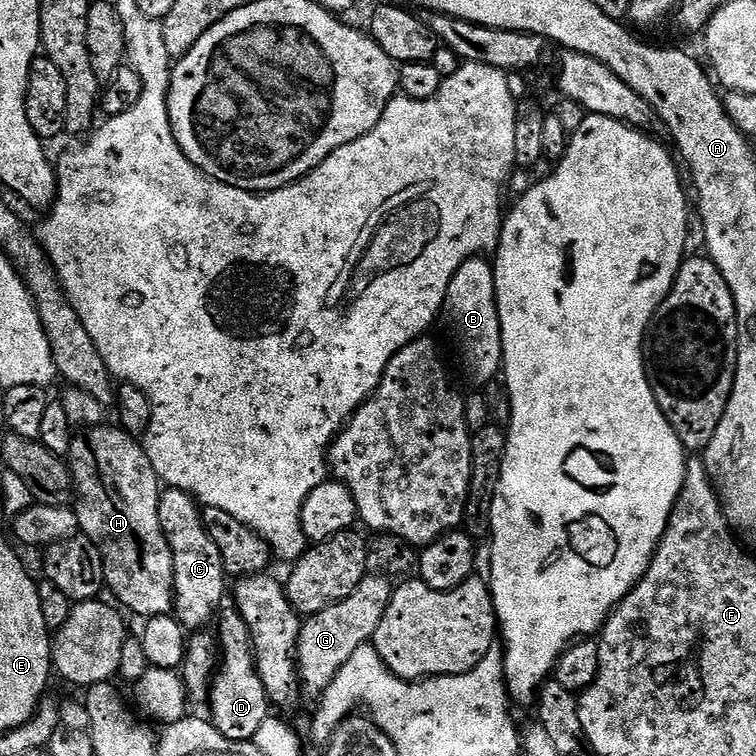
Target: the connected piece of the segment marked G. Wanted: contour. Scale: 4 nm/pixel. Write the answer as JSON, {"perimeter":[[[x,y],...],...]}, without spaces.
{"perimeter":[[[369,574],[358,582],[354,594],[342,598],[334,606],[326,606],[316,616],[309,616],[301,623],[300,637],[296,643],[296,671],[305,693],[312,698],[334,682],[338,670],[346,666],[350,654],[358,650],[358,646],[369,643],[372,635],[378,630],[378,622],[382,622],[382,614],[386,614],[386,606],[390,606],[390,598],[394,584],[386,575]]]}

